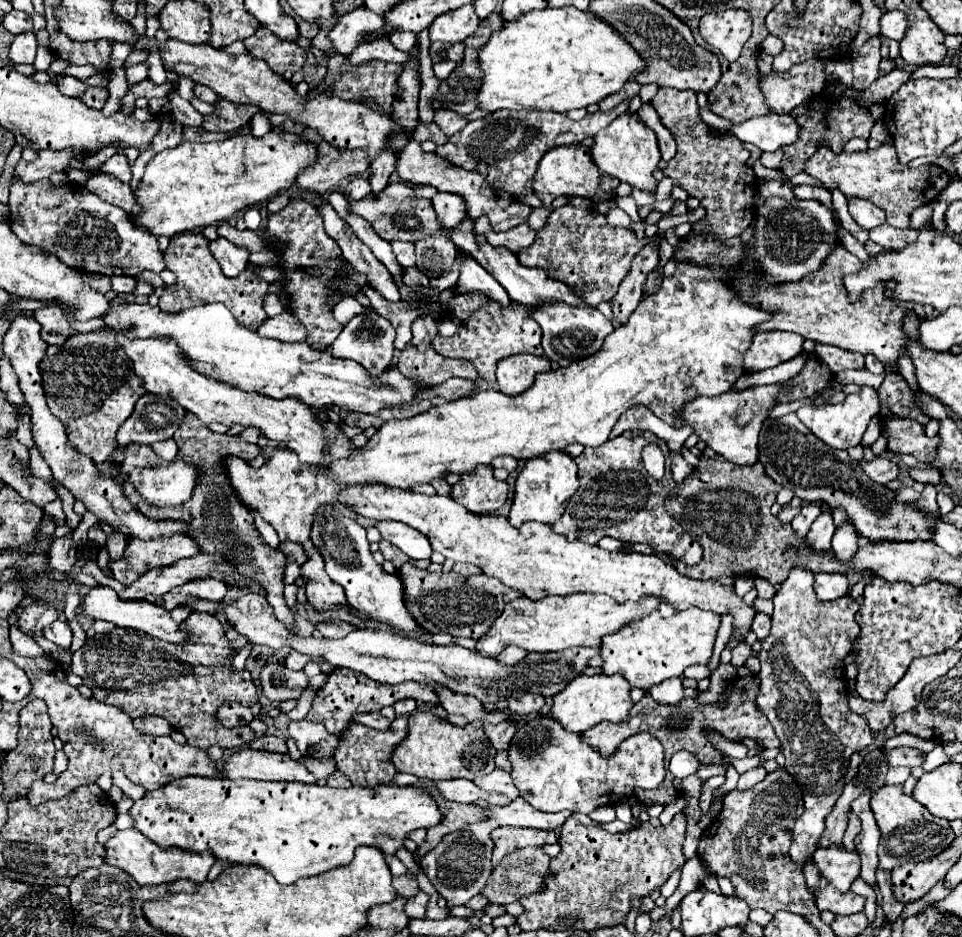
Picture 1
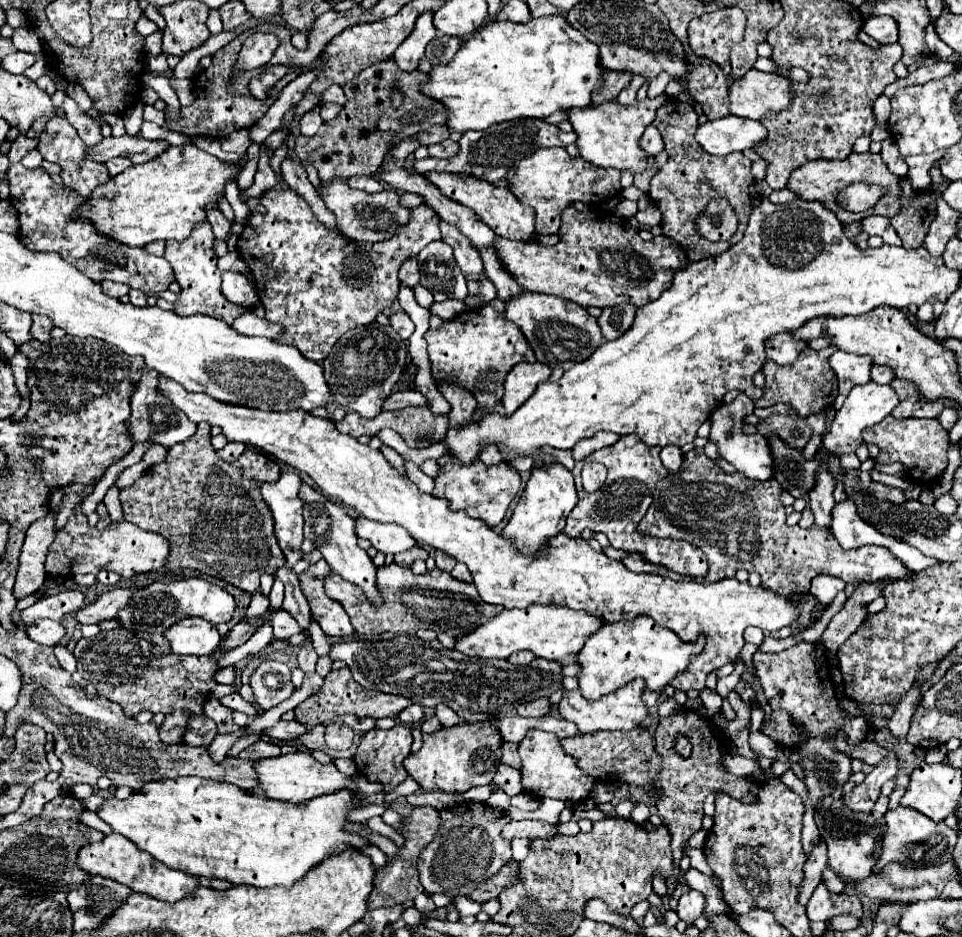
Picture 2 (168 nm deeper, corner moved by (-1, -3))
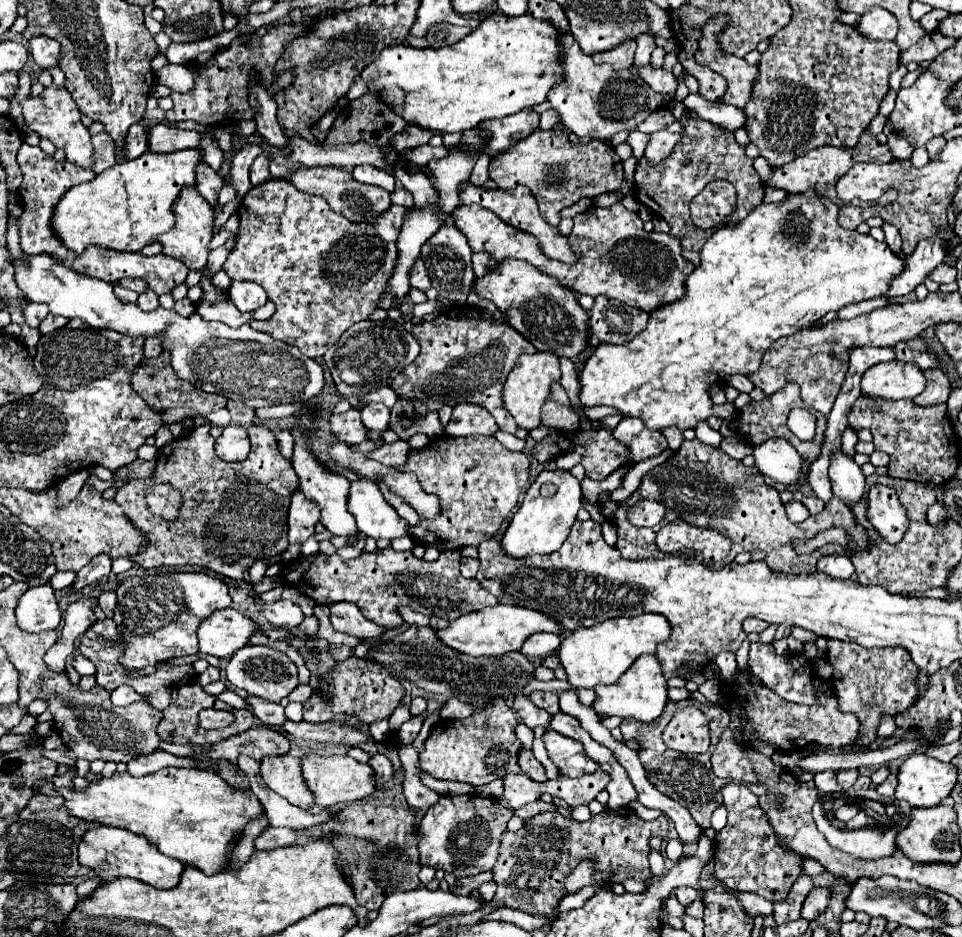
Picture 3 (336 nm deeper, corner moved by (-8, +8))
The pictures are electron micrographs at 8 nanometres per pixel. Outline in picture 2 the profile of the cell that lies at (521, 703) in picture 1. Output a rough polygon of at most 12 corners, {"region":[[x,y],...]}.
{"region":[[535,699],[517,707],[521,717],[543,717],[551,709],[549,699]]}

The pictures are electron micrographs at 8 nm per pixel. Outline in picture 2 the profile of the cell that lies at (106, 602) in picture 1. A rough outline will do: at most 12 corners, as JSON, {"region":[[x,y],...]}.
{"region":[[199,617],[167,629],[173,653],[211,657],[223,641]]}

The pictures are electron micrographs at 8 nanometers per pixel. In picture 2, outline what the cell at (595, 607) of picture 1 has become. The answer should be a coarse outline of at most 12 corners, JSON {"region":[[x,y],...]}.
{"region":[[557,605],[505,609],[455,639],[467,657],[577,655],[601,619]]}

